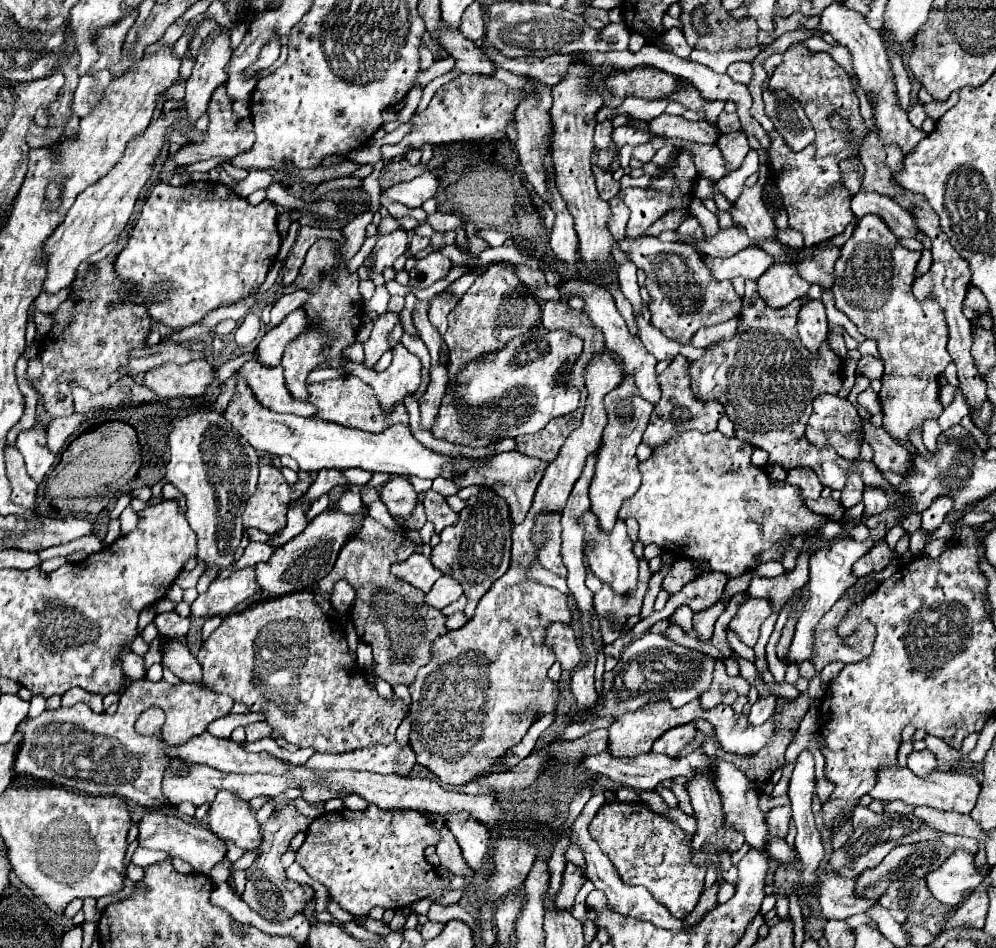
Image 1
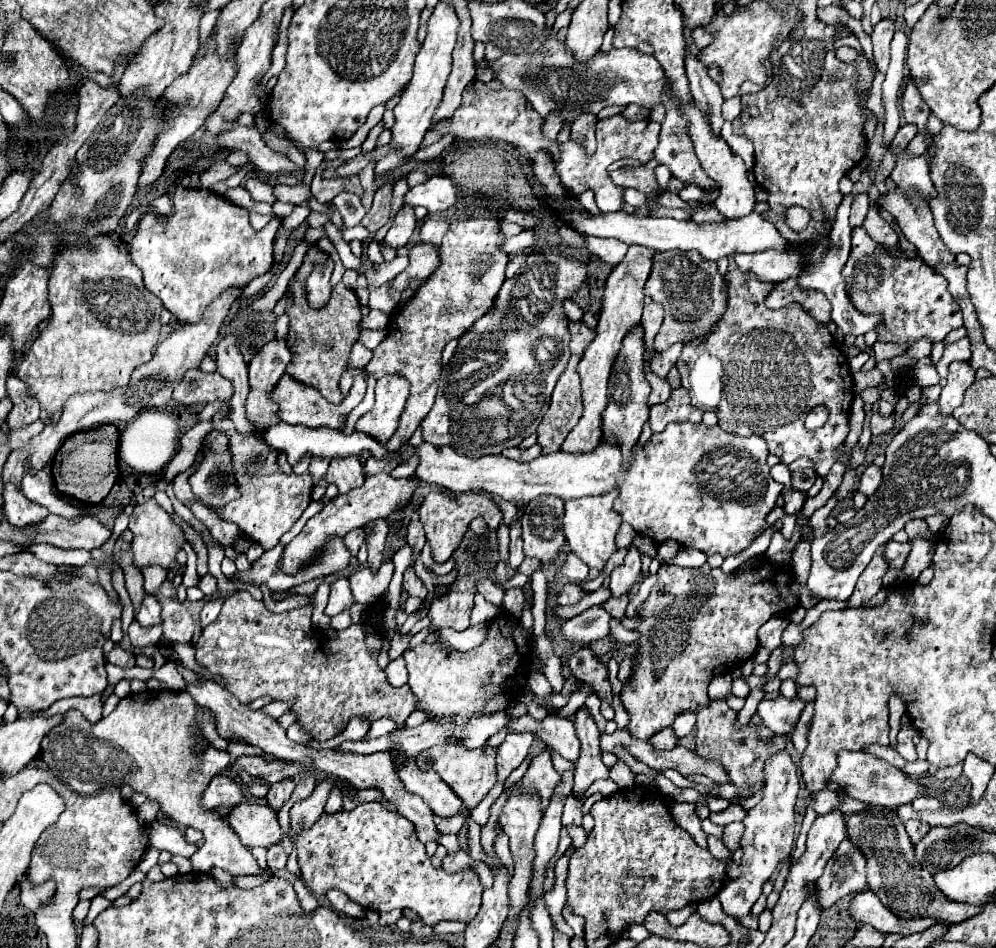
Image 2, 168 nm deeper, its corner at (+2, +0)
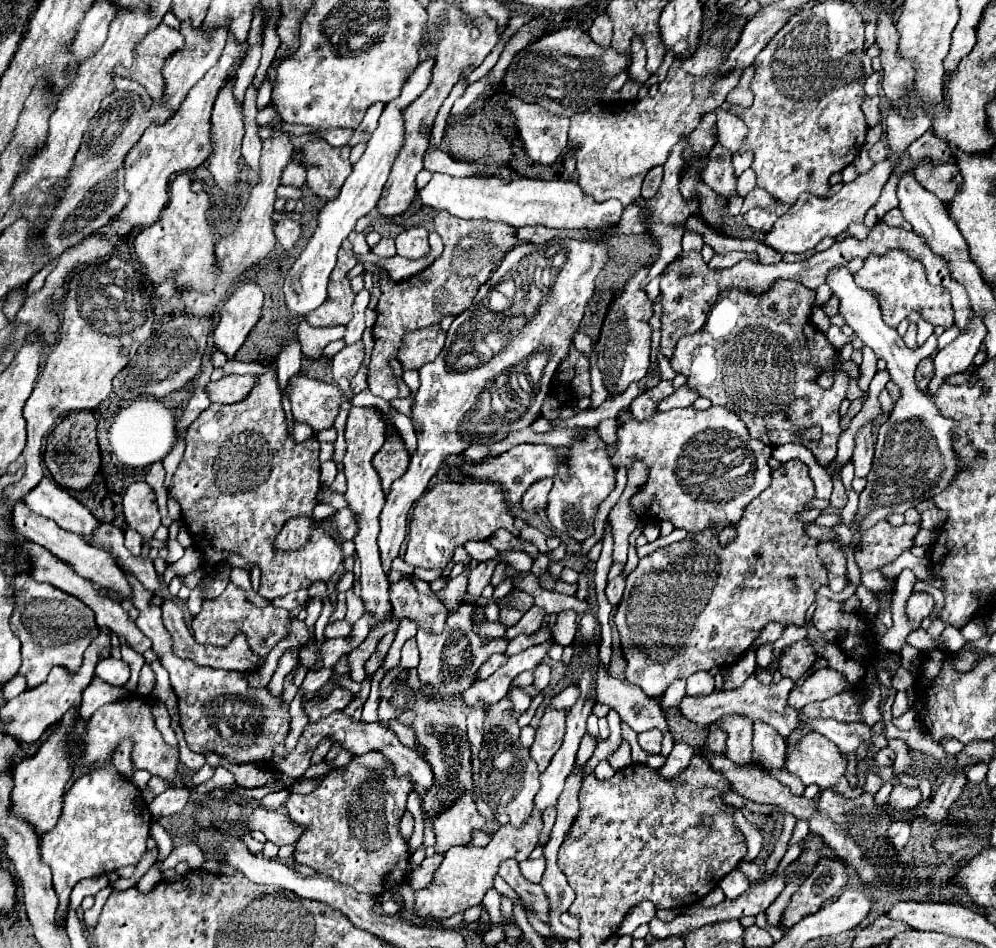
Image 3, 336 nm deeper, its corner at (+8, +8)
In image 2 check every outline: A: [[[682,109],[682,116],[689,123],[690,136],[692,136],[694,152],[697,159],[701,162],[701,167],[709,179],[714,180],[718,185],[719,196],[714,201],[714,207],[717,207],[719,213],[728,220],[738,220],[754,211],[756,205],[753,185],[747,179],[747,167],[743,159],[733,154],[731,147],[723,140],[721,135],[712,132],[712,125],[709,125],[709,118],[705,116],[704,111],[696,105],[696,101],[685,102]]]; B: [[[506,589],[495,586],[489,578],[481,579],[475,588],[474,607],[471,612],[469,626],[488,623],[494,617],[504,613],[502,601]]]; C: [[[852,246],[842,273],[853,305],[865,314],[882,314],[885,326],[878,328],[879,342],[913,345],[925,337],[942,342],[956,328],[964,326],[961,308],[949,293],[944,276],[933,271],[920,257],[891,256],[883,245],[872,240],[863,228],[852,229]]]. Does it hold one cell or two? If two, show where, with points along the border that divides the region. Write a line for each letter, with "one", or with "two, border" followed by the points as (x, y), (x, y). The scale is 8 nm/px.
A: one
B: two, border (475, 594), (478, 592), (486, 600), (500, 606)
C: one

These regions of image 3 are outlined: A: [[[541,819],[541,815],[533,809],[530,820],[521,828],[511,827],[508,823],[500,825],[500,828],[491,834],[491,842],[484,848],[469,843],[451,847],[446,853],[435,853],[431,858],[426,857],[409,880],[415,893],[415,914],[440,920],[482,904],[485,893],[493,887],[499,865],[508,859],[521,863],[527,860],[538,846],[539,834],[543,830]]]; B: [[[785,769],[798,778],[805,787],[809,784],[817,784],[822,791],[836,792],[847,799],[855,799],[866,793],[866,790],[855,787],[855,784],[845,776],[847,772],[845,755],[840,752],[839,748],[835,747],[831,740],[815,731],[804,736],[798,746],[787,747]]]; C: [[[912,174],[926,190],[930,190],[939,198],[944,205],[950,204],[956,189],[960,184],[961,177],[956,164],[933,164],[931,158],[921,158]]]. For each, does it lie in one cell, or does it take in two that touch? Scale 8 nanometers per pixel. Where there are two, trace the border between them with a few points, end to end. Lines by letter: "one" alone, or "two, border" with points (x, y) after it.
A: two, border (446, 853), (434, 870), (430, 880), (422, 887), (414, 889)
B: one
C: one

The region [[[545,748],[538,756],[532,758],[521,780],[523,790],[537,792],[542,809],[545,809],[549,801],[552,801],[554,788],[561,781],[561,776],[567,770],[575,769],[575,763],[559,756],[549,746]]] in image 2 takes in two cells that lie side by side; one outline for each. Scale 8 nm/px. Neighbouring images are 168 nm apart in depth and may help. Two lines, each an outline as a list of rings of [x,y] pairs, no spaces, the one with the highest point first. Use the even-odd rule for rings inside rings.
[[[545,746],[545,748],[551,752],[551,762],[553,762],[553,766],[560,776],[563,776],[567,770],[575,769],[575,763],[571,762],[570,760],[567,761],[566,758],[559,756],[559,754],[557,754],[553,748],[549,748],[549,746]]]
[[[544,749],[538,756],[532,758],[526,774],[522,778],[522,788],[526,791],[536,791],[539,795],[542,809],[552,801],[554,788],[561,781],[561,776],[553,766],[551,752]]]

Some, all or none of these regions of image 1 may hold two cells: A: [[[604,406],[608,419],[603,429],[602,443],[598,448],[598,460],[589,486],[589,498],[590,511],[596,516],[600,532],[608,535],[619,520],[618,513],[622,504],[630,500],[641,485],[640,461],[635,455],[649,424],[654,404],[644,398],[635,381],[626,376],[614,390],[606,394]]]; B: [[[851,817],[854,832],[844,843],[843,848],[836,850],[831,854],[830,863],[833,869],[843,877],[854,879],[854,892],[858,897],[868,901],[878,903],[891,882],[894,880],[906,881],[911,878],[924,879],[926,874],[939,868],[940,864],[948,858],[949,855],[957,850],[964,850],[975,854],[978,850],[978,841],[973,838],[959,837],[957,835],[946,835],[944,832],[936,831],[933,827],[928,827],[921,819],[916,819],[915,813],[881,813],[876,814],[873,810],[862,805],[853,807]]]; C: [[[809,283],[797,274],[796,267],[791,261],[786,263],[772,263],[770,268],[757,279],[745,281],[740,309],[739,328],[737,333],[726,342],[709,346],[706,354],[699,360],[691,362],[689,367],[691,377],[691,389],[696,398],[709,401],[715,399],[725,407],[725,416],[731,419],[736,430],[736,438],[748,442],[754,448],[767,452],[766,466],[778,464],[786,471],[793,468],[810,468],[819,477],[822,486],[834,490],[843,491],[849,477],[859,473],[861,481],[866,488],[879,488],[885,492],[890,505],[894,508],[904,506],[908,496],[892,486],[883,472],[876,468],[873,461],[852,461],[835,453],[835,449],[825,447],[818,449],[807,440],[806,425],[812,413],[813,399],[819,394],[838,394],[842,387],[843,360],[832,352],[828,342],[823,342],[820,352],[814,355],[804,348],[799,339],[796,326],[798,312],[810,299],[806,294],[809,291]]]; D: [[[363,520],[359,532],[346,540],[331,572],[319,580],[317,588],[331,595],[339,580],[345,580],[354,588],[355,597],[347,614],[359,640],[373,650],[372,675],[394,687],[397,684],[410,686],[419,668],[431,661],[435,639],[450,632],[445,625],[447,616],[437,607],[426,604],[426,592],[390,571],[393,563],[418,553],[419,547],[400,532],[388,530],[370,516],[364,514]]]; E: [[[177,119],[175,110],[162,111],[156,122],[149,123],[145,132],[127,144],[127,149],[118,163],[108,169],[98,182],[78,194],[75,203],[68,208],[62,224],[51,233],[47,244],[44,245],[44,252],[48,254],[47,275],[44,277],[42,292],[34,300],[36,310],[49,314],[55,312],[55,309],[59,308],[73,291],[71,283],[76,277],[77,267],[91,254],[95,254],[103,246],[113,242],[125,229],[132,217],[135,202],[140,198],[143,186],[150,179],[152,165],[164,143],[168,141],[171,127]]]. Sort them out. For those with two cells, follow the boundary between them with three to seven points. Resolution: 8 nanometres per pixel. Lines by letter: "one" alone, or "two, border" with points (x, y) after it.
A: one
B: two, border (945, 835), (898, 844), (878, 864), (866, 867), (853, 878)
C: two, border (756, 281), (758, 295), (773, 307), (781, 307), (799, 296), (805, 296)
D: one
E: two, border (71, 287), (62, 287), (54, 293), (42, 291)

